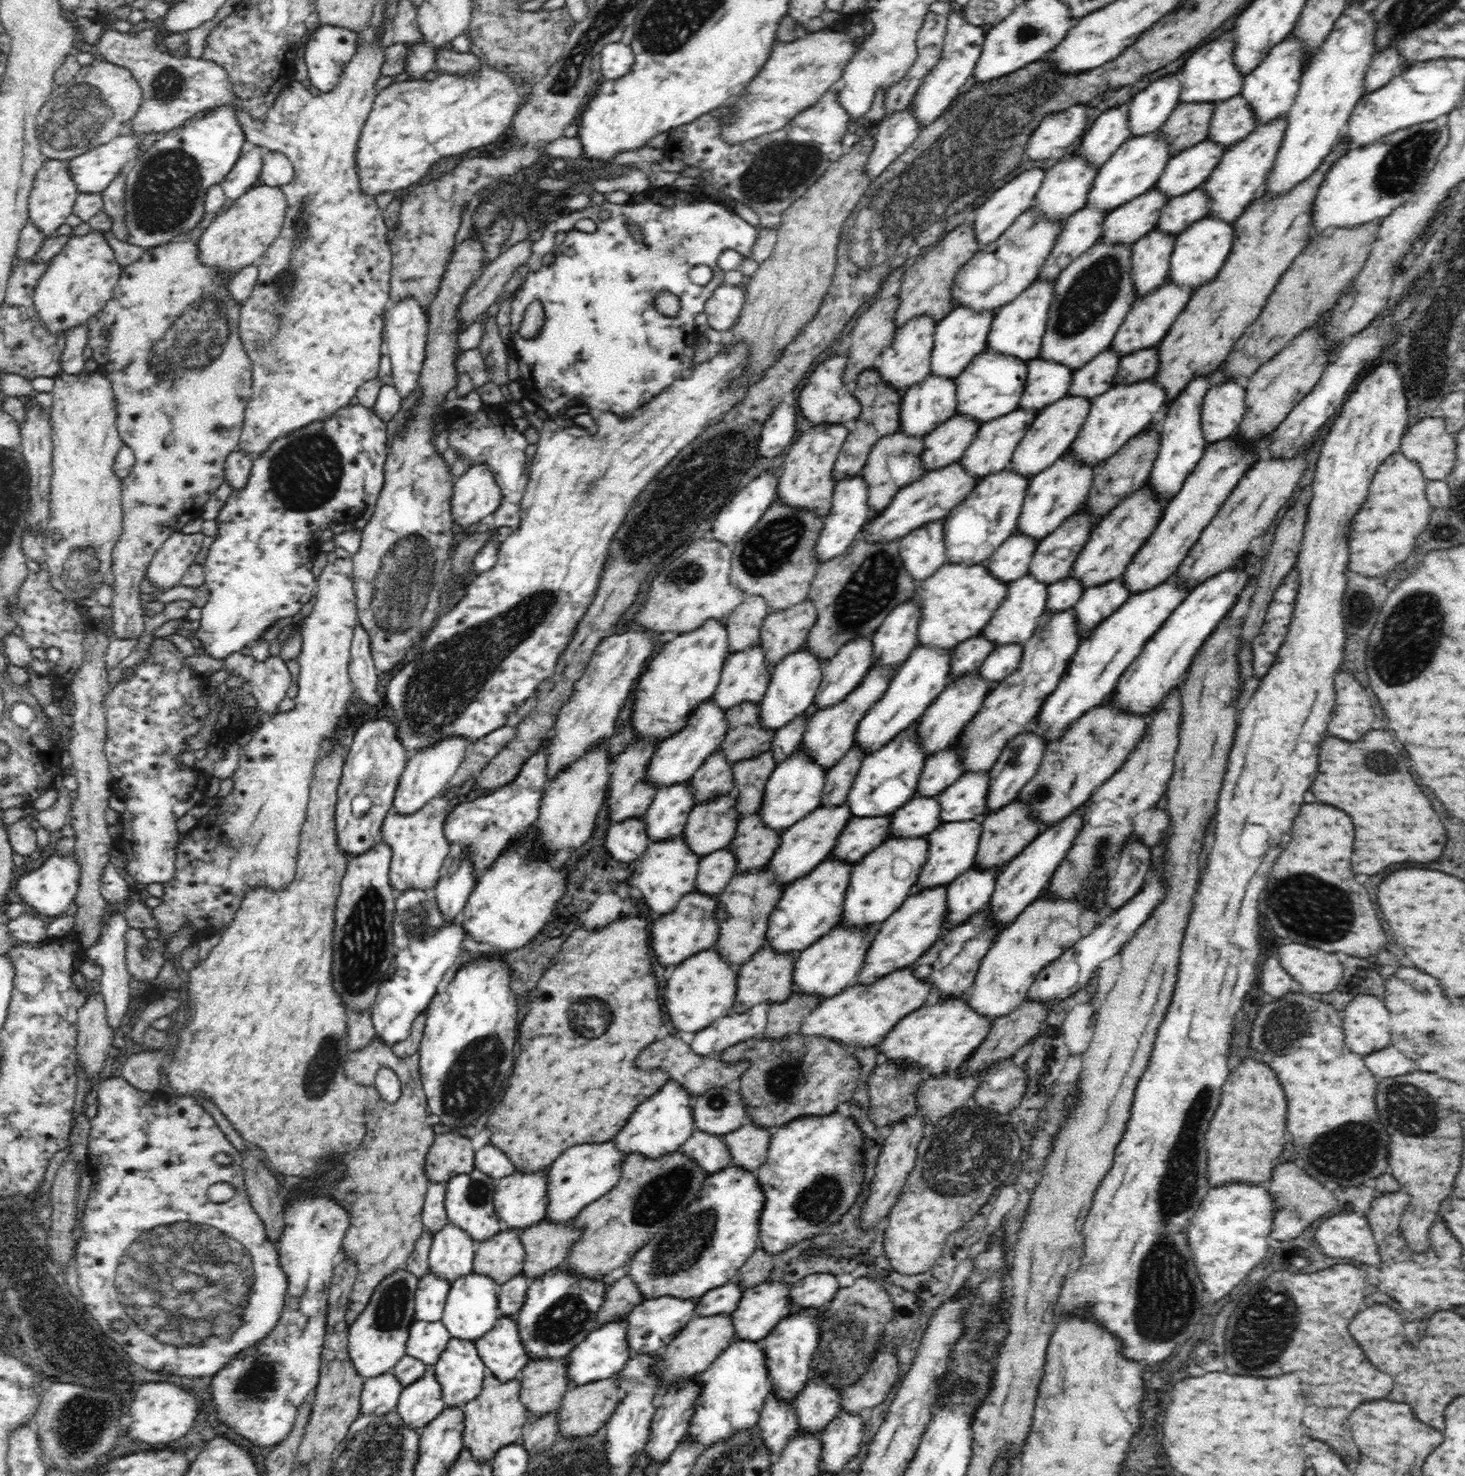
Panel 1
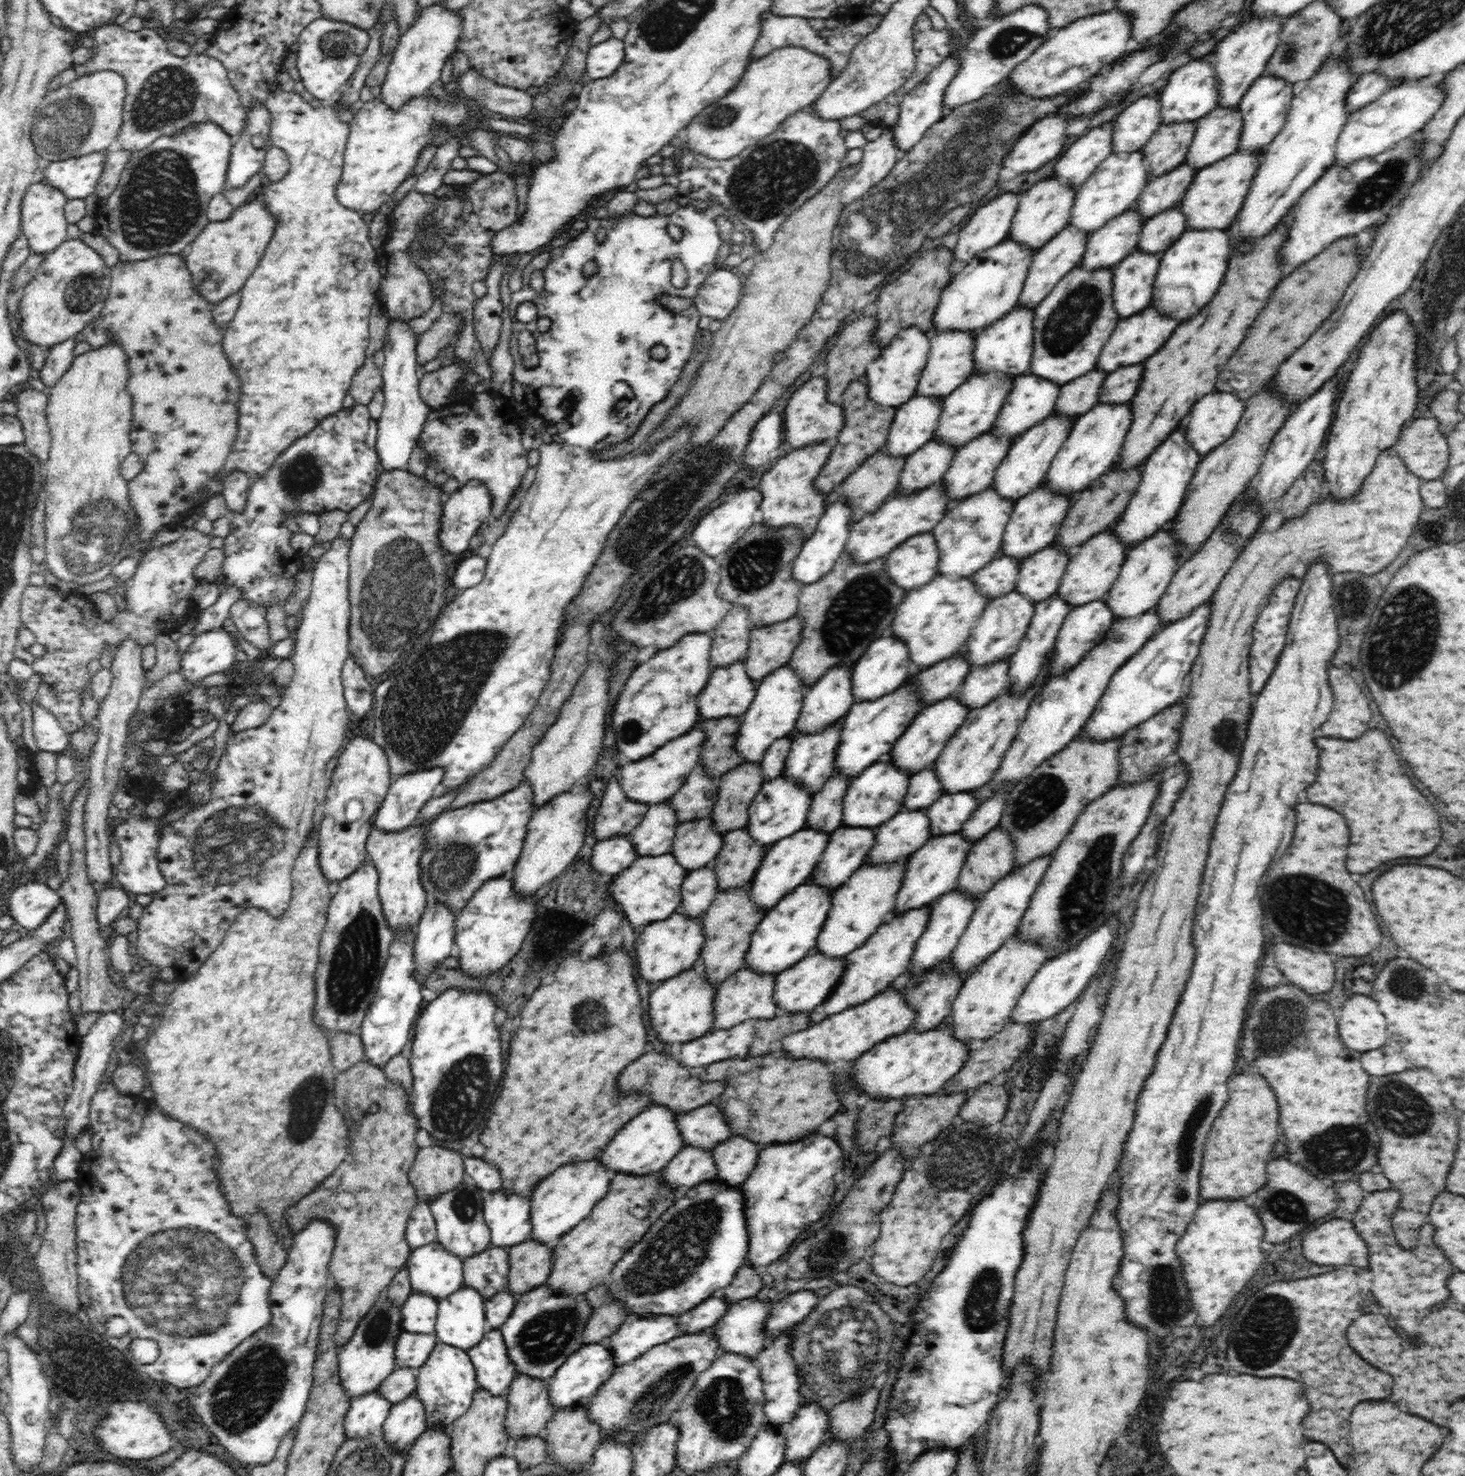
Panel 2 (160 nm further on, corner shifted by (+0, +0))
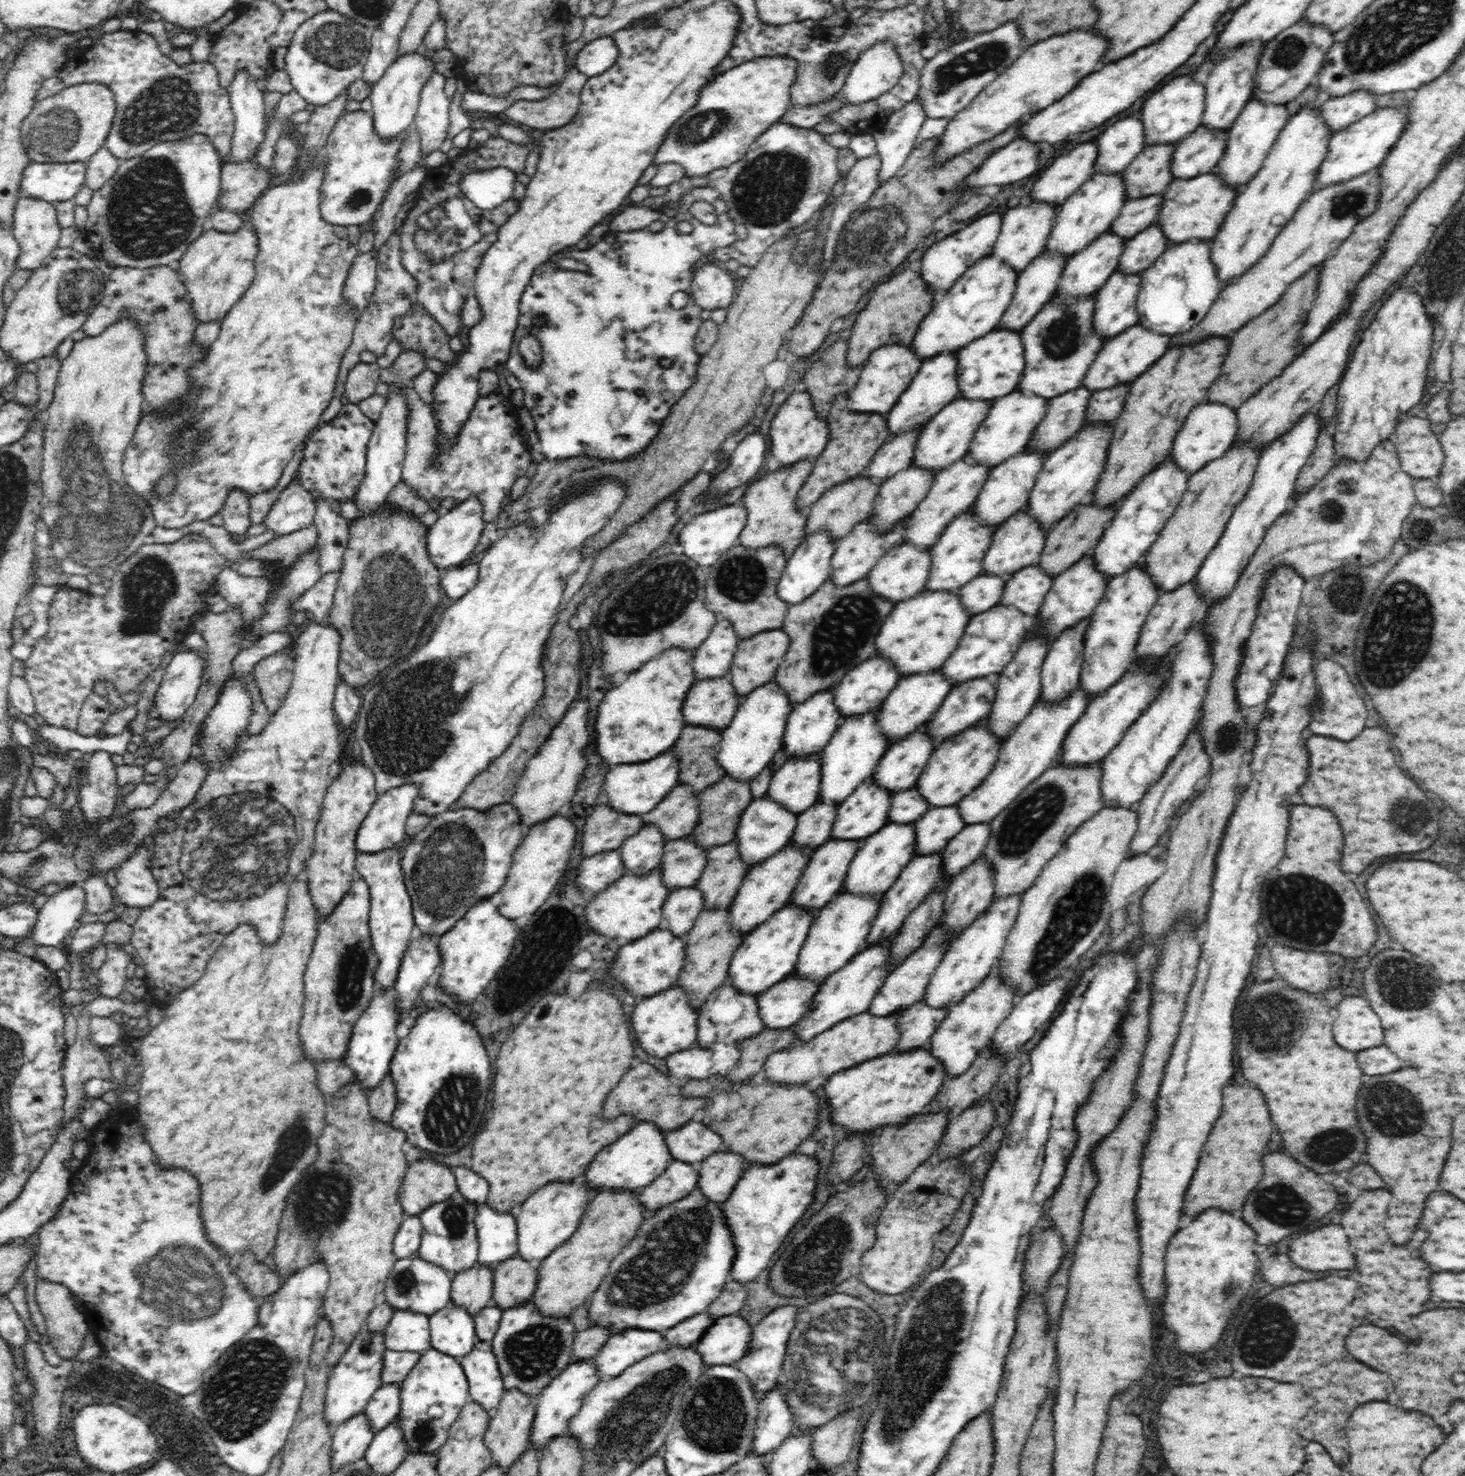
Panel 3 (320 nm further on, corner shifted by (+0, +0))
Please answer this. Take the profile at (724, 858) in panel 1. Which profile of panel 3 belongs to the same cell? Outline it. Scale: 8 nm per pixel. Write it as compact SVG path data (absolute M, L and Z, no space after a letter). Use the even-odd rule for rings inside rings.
M695 885L676 888L670 892L663 906L663 920L672 934L684 937L704 910L702 891Z

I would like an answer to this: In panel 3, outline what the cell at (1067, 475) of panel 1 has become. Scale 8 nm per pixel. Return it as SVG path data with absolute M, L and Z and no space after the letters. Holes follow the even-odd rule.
M1029 508L1017 512L996 529L992 546L988 548L983 558L983 573L1007 578L1026 566L1037 564L1040 553L1044 550L1047 536L1048 531L1039 526L1038 519L1032 516Z

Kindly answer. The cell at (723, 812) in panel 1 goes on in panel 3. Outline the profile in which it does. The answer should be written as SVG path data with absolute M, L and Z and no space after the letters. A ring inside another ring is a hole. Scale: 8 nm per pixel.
M691 835L668 840L660 863L663 882L670 891L688 888L700 878L707 861L707 849L695 845Z

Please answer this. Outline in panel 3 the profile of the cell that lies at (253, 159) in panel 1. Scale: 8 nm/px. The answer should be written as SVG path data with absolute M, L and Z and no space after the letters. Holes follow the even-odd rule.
M238 72L227 89L230 91L231 109L235 116L231 158L234 161L251 161L264 142L268 128L263 92L258 89L256 79L246 72Z

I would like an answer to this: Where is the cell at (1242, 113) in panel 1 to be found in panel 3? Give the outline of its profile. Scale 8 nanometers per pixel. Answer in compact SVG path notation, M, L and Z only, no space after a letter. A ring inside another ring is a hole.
M1201 125L1175 146L1171 173L1176 179L1190 179L1216 170L1224 154L1229 130L1210 131Z

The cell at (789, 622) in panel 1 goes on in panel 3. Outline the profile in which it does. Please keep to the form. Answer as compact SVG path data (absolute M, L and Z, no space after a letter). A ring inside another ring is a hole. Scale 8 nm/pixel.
M781 627L754 634L752 638L740 639L727 676L735 687L736 694L744 697L759 686L773 680L778 665L784 660L791 639Z

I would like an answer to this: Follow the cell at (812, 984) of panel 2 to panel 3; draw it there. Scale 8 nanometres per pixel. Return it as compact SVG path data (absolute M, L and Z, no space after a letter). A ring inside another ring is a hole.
M792 974L757 995L758 1011L765 1028L792 1028L810 1010L821 980L804 979Z

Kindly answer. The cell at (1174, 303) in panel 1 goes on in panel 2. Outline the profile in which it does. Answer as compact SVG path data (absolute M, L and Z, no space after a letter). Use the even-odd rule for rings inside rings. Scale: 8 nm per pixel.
M1154 306L1145 307L1138 314L1129 315L1128 318L1120 319L1115 326L1111 337L1107 340L1107 344L1100 351L1099 360L1095 364L1097 370L1103 370L1110 374L1122 366L1132 366L1132 364L1140 364L1147 358L1150 358L1170 336L1173 330L1180 324L1171 315L1163 314L1163 311L1156 310Z

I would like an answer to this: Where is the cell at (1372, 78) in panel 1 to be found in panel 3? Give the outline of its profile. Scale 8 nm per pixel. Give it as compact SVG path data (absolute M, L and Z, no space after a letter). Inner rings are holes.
M1367 90L1348 92L1346 96L1328 99L1320 106L1331 132L1336 133L1376 110L1376 94Z

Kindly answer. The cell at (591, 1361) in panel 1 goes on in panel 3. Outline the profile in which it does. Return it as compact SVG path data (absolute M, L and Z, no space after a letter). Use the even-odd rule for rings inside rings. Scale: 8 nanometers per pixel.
M581 1359L569 1364L558 1376L552 1378L548 1386L545 1386L536 1396L538 1402L532 1431L530 1431L530 1446L541 1451L549 1444L549 1440L557 1438L558 1435L564 1435L568 1429L569 1420L578 1414L584 1397L595 1388L598 1382L600 1382L600 1376L595 1372L594 1359Z

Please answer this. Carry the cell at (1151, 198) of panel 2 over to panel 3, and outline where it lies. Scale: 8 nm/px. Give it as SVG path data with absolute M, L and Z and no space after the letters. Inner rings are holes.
M1163 194L1128 199L1119 216L1112 221L1109 230L1114 230L1120 238L1131 239L1138 232L1155 224L1162 205Z

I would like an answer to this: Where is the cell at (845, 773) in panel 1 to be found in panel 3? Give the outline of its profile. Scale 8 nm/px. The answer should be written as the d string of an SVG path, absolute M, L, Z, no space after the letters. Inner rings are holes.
M818 800L814 806L798 815L791 843L817 849L831 838L831 828L837 815L838 803Z

